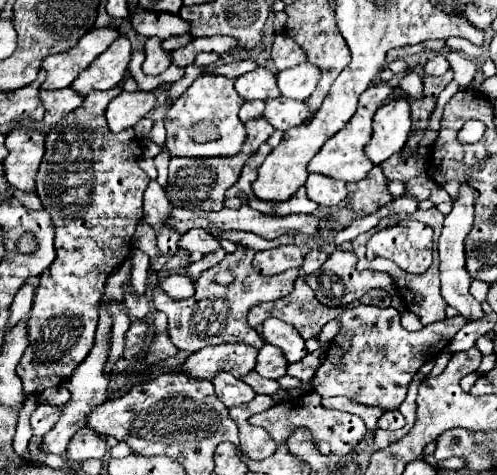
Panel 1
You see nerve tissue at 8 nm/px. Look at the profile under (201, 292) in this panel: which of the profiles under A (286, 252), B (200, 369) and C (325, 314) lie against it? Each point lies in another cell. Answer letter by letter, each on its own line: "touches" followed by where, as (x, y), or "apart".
A: touches (270, 274)
B: touches (228, 342)
C: touches (269, 301)

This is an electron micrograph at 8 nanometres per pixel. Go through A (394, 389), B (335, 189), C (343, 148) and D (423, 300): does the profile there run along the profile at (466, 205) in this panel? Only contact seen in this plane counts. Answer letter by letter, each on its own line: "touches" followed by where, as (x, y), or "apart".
A: touches (464, 316)
B: apart
C: apart
D: touches (443, 299)

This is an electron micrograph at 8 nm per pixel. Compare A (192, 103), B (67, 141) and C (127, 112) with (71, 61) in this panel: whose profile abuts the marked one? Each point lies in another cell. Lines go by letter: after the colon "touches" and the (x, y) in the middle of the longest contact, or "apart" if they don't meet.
A: apart
B: apart
C: apart

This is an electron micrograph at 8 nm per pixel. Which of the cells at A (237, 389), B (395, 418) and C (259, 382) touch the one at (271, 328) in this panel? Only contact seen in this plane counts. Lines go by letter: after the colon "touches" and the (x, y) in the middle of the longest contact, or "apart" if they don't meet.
A: apart
B: apart
C: apart

